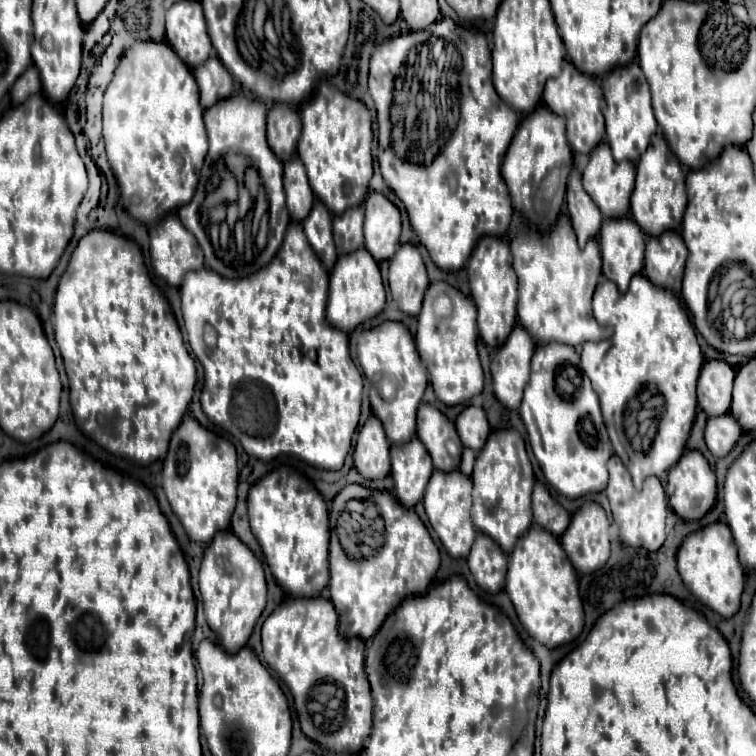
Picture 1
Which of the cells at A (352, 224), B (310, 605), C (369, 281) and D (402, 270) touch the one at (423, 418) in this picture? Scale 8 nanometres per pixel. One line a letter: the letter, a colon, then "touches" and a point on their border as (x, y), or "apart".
A: apart
B: apart
C: apart
D: apart

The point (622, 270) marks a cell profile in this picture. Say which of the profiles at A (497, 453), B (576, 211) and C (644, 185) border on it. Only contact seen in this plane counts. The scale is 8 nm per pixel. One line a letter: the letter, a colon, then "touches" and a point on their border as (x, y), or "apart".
A: apart
B: touches (600, 228)
C: touches (638, 225)

